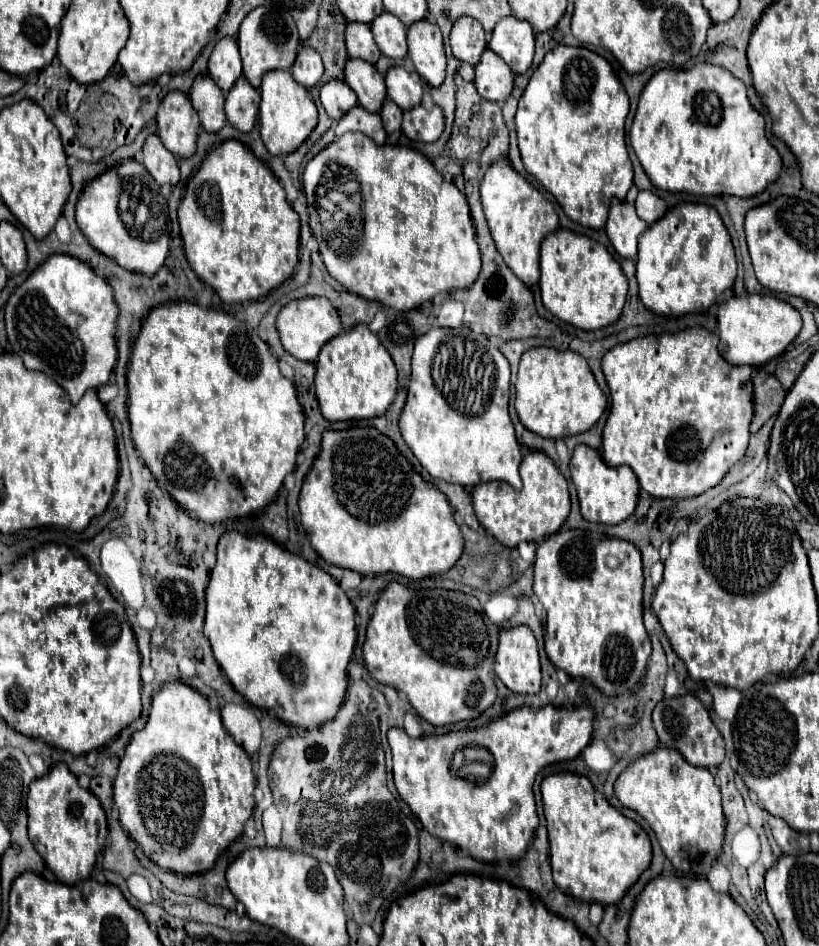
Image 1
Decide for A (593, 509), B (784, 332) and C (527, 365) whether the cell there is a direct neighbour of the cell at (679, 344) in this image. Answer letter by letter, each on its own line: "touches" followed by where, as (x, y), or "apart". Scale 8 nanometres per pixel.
A: touches (619, 466)
B: touches (725, 357)
C: touches (607, 409)

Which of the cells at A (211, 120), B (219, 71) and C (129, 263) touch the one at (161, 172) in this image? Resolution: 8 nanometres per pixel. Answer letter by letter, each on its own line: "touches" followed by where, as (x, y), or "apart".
A: apart
B: apart
C: touches (151, 174)

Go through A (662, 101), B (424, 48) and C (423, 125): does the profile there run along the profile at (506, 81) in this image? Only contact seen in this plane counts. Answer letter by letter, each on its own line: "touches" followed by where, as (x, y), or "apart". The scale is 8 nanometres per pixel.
A: apart
B: apart
C: apart

